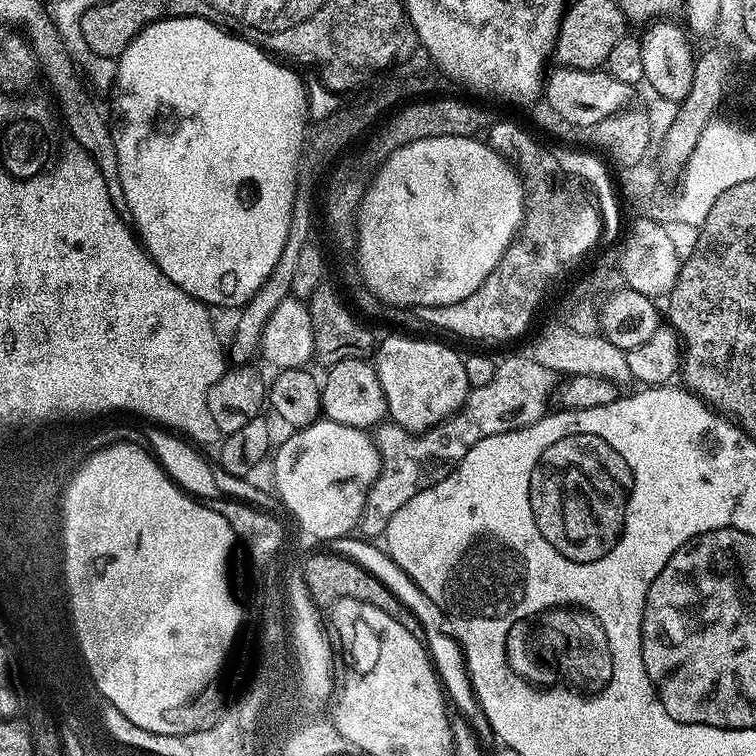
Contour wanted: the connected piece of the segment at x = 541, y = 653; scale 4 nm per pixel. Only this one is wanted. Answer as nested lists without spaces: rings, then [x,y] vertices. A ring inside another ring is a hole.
[[[580,600],[544,604],[537,616],[524,612],[508,624],[508,632],[504,632],[504,668],[524,688],[537,688],[538,682],[546,682],[550,690],[564,685],[580,700],[600,700],[616,680],[616,624],[604,624],[604,616],[588,604],[580,604]]]

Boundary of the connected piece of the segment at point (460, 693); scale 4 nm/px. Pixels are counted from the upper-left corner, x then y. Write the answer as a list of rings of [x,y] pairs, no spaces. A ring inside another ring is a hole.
[[[349,534],[329,541],[328,548],[329,551],[345,557],[358,566],[362,566],[362,570],[374,574],[374,578],[378,578],[378,582],[382,582],[382,586],[386,586],[386,590],[390,590],[390,594],[394,594],[394,598],[398,598],[398,602],[405,604],[416,615],[424,631],[426,647],[434,661],[436,674],[440,678],[447,699],[454,705],[455,711],[466,718],[466,722],[478,738],[481,749],[488,750],[491,744],[495,745],[497,743],[496,735],[490,726],[490,718],[486,718],[486,714],[478,702],[472,680],[468,677],[468,665],[464,662],[460,645],[457,644],[455,636],[446,631],[444,611],[438,606],[434,606],[434,602],[430,602],[430,598],[426,598],[422,589],[392,561],[391,556],[383,547],[378,548],[374,544],[377,543]]]

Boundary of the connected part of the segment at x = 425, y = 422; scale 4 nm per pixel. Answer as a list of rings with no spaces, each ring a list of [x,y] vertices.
[[[388,336],[379,341],[374,352],[374,367],[386,394],[386,406],[391,423],[402,426],[408,432],[425,432],[454,415],[466,402],[470,385],[466,378],[464,356],[456,353],[448,344],[436,340],[415,340],[412,336]]]

